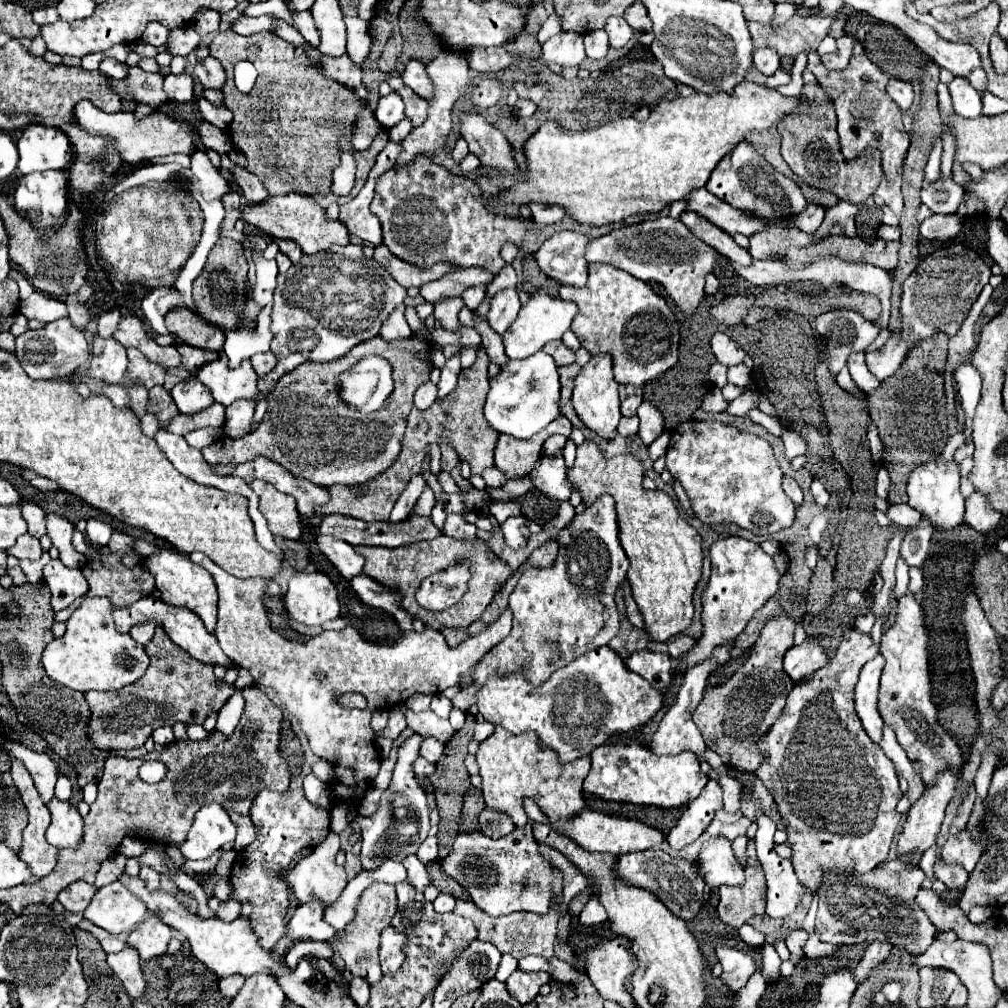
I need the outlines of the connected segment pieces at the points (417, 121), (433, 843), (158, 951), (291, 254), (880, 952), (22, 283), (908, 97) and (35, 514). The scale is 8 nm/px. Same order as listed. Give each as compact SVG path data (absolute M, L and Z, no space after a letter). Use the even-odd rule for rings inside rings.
M403 87L397 91L405 103L405 115L413 123L413 127L419 127L427 119L427 101L417 97L409 87Z
M427 837L427 839L421 843L419 851L417 851L417 857L419 857L419 861L421 861L423 865L427 865L427 863L435 861L435 859L437 859L437 855L439 855L437 837Z
M149 915L145 921L137 925L137 929L129 933L127 945L139 951L141 961L147 961L163 955L167 951L169 939L171 939L171 929L157 915Z
M281 239L281 241L275 241L275 243L279 245L279 251L291 259L293 265L297 265L297 263L301 261L303 253L301 253L301 249L299 249L297 243L293 243L293 241L289 241L289 239Z
M875 941L875 943L871 943L871 945L865 949L863 959L857 963L857 967L855 967L855 971L853 971L857 983L863 983L863 981L871 975L871 971L889 957L891 949L893 949L893 947L891 947L887 941Z
M9 271L9 277L13 277L13 279L17 279L17 283L19 283L19 291L21 291L21 301L25 301L35 289L33 289L33 285L27 281L27 277L23 275L23 273L19 273L19 271Z
M891 79L887 85L887 93L893 97L893 101L899 105L901 111L907 111L913 103L913 85L901 79Z
M23 503L23 517L27 521L27 527L29 527L29 535L35 537L35 539L41 539L47 529L45 529L45 511L35 505L35 503Z

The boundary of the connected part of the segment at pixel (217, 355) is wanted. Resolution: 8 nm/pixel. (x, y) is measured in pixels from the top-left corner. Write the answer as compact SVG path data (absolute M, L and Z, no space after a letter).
M179 343L177 345L177 351L181 355L181 365L191 373L195 375L199 367L203 367L205 363L211 363L215 359L221 359L225 357L223 351L205 351L205 349L197 349L197 347L191 347L185 343Z

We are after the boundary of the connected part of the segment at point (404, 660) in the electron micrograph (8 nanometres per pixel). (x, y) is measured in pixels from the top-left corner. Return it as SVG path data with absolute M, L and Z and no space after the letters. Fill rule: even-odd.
M197 551L191 553L189 559L205 567L217 585L219 617L215 637L221 649L231 661L249 669L261 687L273 687L277 691L285 709L299 719L313 753L333 767L335 783L331 787L337 803L345 803L347 809L351 809L349 803L357 795L369 789L369 783L377 777L381 767L375 733L369 725L373 711L395 707L413 693L439 695L447 687L459 685L461 675L511 631L511 611L507 609L491 627L477 637L469 637L457 649L451 649L443 633L431 627L425 627L423 633L403 633L401 641L395 645L367 643L353 627L323 631L307 641L291 641L271 629L263 605L263 595L271 579L237 579ZM343 693L363 695L367 701L365 709L341 707L337 697Z

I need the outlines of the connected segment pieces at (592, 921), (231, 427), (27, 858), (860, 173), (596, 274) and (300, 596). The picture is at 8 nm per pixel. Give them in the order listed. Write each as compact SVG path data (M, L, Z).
M591 897L591 899L587 901L585 909L583 909L581 915L579 915L579 923L581 923L583 927L601 925L605 919L607 919L607 913L605 913L605 909L601 907L601 903L599 903L595 897Z
M239 399L239 401L235 401L235 403L231 403L231 405L227 407L223 431L225 431L231 439L239 439L239 437L245 437L247 433L251 433L251 423L253 423L255 405L257 405L257 401Z
M13 759L13 761L11 761L11 777L13 777L13 783L15 783L15 787L19 789L19 795L21 795L21 799L23 799L23 805L25 805L25 809L27 809L27 813L29 813L29 823L27 823L27 827L23 829L23 843L21 843L19 859L21 859L23 863L27 863L29 871L33 871L35 877L45 877L45 875L49 875L49 873L53 871L53 867L55 867L55 863L57 863L57 847L49 845L47 839L45 839L45 831L47 831L47 827L49 827L49 823L51 823L49 809L45 807L41 795L37 793L35 785L33 785L33 779L31 779L29 771L25 769L25 765L23 765L19 759Z
M803 85L801 101L801 109L777 123L777 129L781 133L781 155L785 163L811 187L829 191L849 203L865 203L865 199L875 193L883 175L879 151L865 149L857 159L847 161L839 147L837 115L829 95L821 89L821 85Z
M591 263L585 287L577 289L561 285L559 297L573 301L579 307L579 313L571 323L571 331L589 355L611 355L617 383L639 387L677 363L679 323L665 299L661 299L645 281L605 263Z
M319 571L291 577L285 607L295 621L305 625L321 625L329 619L337 619L341 611L333 581Z

